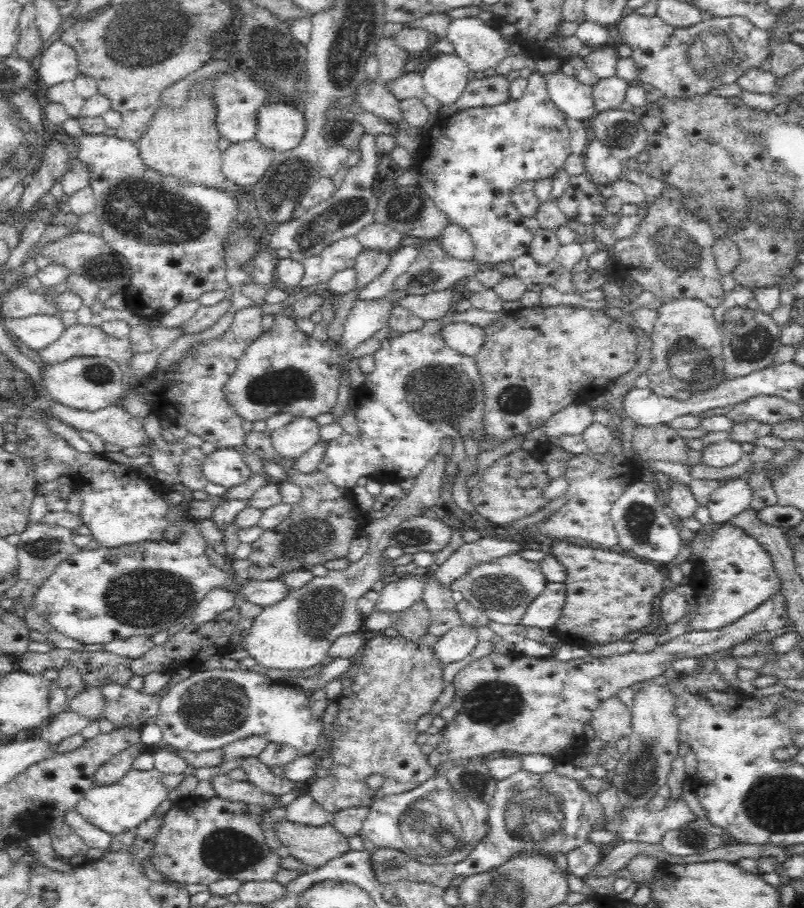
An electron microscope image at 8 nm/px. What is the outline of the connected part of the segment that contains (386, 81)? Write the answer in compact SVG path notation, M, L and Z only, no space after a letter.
M394 37L381 38L375 55L379 62L377 76L386 88L408 72L404 67L411 60L411 55L396 45Z

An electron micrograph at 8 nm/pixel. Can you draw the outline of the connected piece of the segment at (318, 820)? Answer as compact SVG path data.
M300 794L285 806L285 819L308 827L321 827L330 822L331 816L309 795Z

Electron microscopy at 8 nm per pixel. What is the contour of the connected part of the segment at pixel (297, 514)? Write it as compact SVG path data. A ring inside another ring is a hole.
M277 453L272 460L282 468L286 480L302 490L300 500L290 506L290 514L273 529L265 530L252 544L249 554L250 567L246 575L252 580L272 580L282 574L324 564L329 559L348 555L350 542L361 534L362 514L356 509L350 490L336 486L323 472L312 470L303 474L295 467L295 459L280 457Z

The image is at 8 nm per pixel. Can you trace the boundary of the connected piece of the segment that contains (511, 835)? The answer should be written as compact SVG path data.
M524 769L514 776L498 781L495 797L488 803L487 832L466 860L454 865L455 876L469 877L482 874L504 864L516 853L538 853L545 856L566 855L589 841L594 826L605 821L604 809L593 793L582 789L580 781L560 776L555 771L544 775L532 774Z

